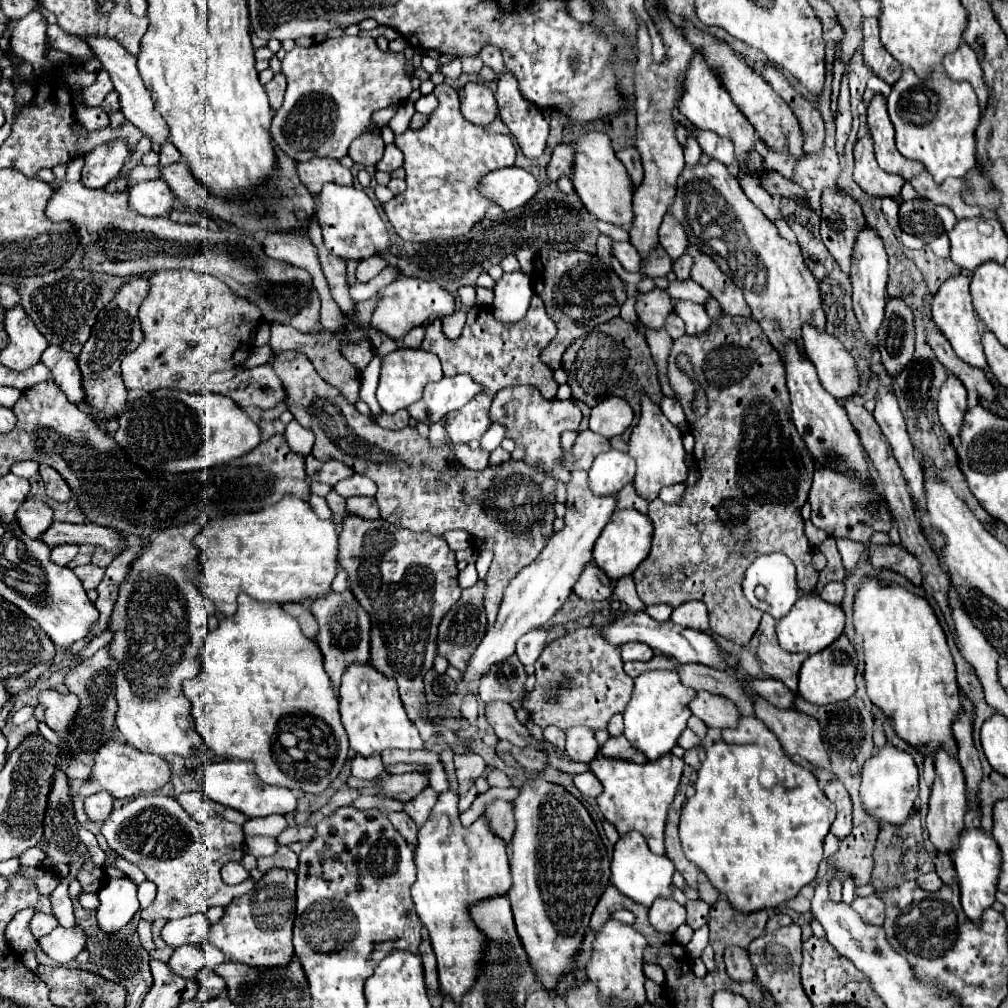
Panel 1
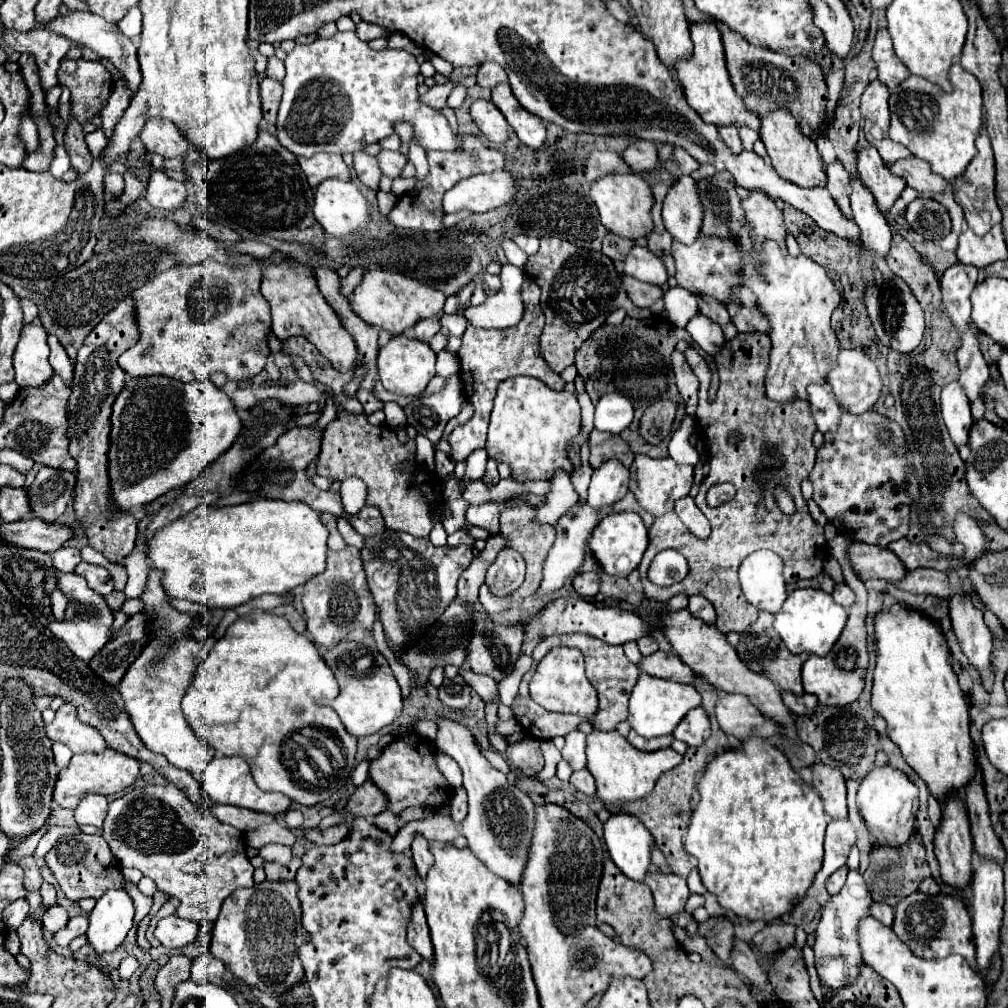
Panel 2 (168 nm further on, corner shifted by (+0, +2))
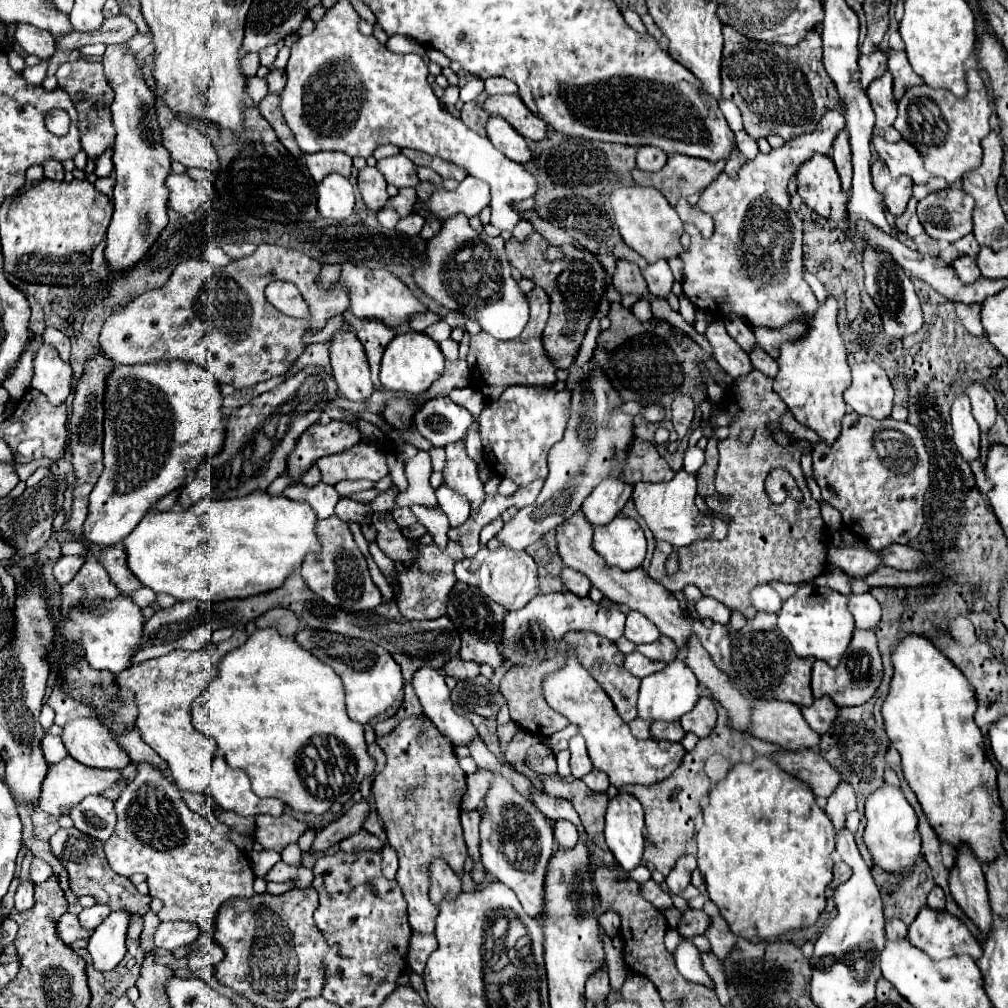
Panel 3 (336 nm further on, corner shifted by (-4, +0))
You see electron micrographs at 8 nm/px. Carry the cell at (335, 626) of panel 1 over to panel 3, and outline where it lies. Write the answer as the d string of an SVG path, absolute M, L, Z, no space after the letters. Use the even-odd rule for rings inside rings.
M336 516L318 520L316 536L320 542L320 552L308 554L308 558L304 558L302 568L300 568L306 586L310 590L314 590L330 606L338 606L348 612L362 612L362 610L370 610L370 608L376 608L378 604L382 604L382 594L370 578L366 558L358 550L356 542L354 542L354 534L348 528L348 524Z

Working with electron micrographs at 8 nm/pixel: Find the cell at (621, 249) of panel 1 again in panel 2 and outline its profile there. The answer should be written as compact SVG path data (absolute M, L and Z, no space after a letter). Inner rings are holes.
M634 246L630 254L624 258L622 274L642 282L658 284L658 286L662 286L668 280L664 264L648 248L642 248L642 246Z

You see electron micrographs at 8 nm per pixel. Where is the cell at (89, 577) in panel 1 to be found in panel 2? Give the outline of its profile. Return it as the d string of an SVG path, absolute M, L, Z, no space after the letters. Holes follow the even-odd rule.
M80 562L76 566L76 574L80 574L82 578L86 578L88 586L94 592L98 592L98 594L110 594L114 590L114 580L112 580L110 572L106 568L102 568L102 566Z

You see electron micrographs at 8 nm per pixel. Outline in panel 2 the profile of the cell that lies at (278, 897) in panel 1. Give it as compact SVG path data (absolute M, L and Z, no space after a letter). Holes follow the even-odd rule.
M266 880L252 888L240 888L224 900L220 916L212 926L212 956L220 958L236 978L270 996L284 996L284 992L304 976L296 952L306 942L308 932L300 922L302 910L296 892L298 884L294 880Z

